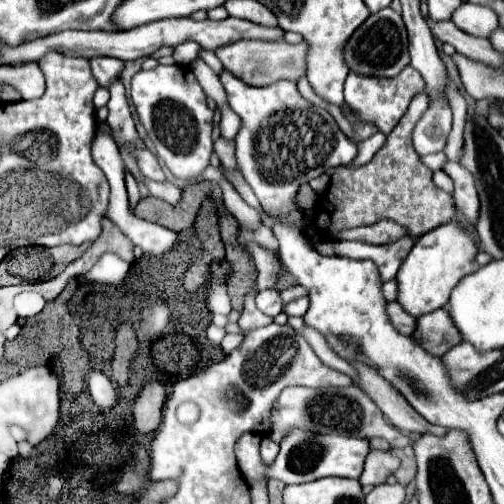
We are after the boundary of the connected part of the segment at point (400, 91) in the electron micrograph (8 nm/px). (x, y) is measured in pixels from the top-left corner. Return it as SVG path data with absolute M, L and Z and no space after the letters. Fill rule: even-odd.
M406 66L398 76L384 78L384 76L364 76L358 72L350 72L344 84L344 100L346 104L358 114L360 120L366 124L374 124L380 132L390 134L392 128L398 124L398 120L408 110L412 98L416 94L426 92L426 82L420 72L416 72L412 66Z

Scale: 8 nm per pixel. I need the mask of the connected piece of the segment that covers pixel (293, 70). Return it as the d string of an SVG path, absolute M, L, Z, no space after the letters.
M238 40L226 44L224 48L216 50L218 60L224 64L224 70L232 72L238 80L246 84L260 84L268 86L276 80L298 80L304 74L304 44L286 44L280 42L262 42L262 40Z

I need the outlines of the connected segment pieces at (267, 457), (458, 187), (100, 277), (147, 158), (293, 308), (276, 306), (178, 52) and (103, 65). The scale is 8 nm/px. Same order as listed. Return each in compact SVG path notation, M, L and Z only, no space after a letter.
M262 438L262 444L260 444L260 456L262 456L262 462L264 462L266 466L270 466L270 464L274 462L276 454L278 454L278 446L276 446L272 440Z
M448 160L442 170L454 180L454 202L456 206L464 212L464 216L468 216L468 220L472 220L476 224L476 208L480 206L478 196L476 196L476 188L474 188L474 180L472 174L462 168L458 162Z
M108 252L96 262L96 266L86 274L86 278L90 278L92 282L120 288L128 276L128 268L130 268L128 262L124 262L116 254Z
M142 148L138 150L138 166L140 166L140 172L148 178L148 180L156 180L156 182L164 182L164 172L158 164L158 158L148 150L148 148Z
M298 298L284 306L284 314L288 316L304 316L306 310L308 310L308 298Z
M260 290L256 296L256 306L268 316L278 316L282 312L282 300L276 290Z
M184 42L184 44L178 44L176 48L174 48L174 60L178 62L178 64L190 64L190 62L194 62L196 58L200 58L200 44L196 44L196 42Z
M92 58L90 68L92 68L92 76L96 78L96 82L104 88L110 88L110 84L120 78L124 70L124 62L116 58Z

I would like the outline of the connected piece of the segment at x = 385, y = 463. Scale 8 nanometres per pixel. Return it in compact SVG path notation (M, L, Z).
M370 452L364 464L364 472L360 476L360 484L362 486L384 484L386 476L392 474L398 468L398 464L400 460L390 452Z

